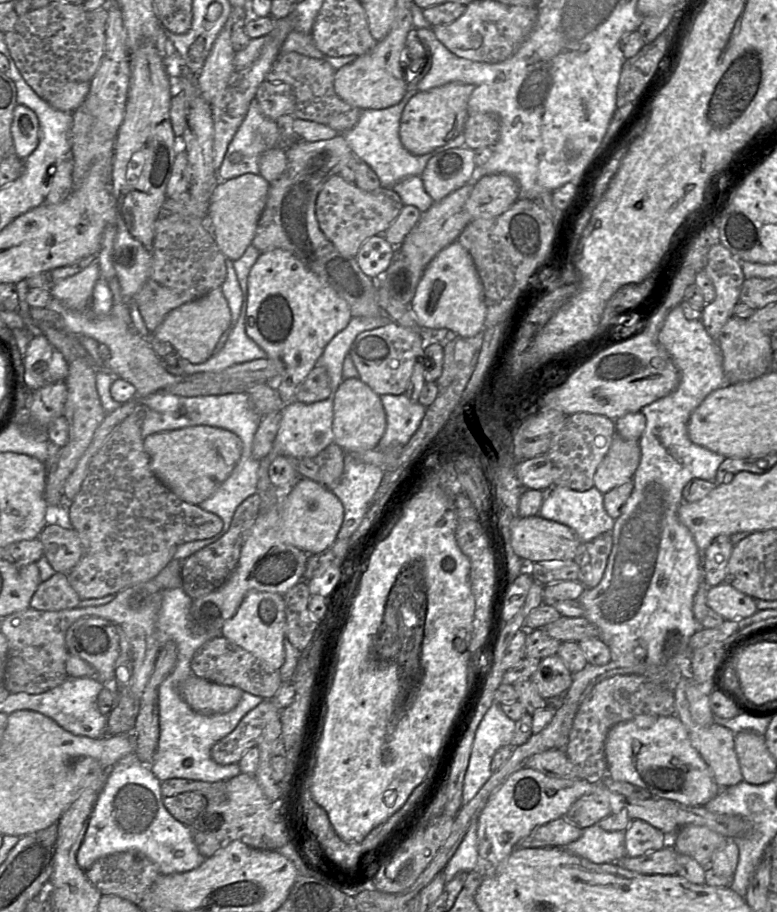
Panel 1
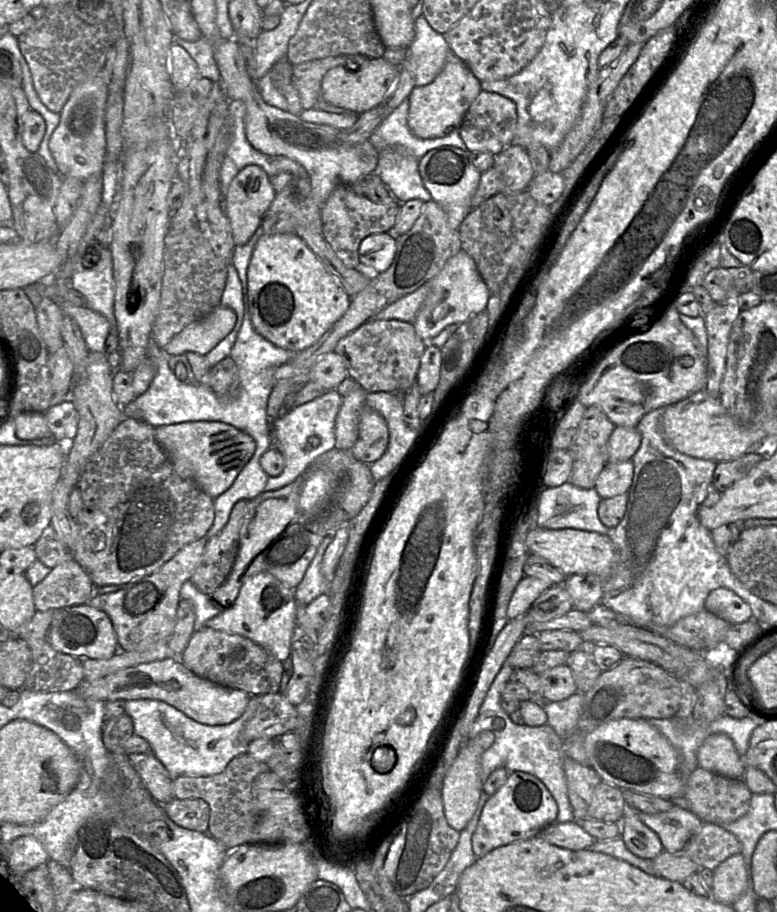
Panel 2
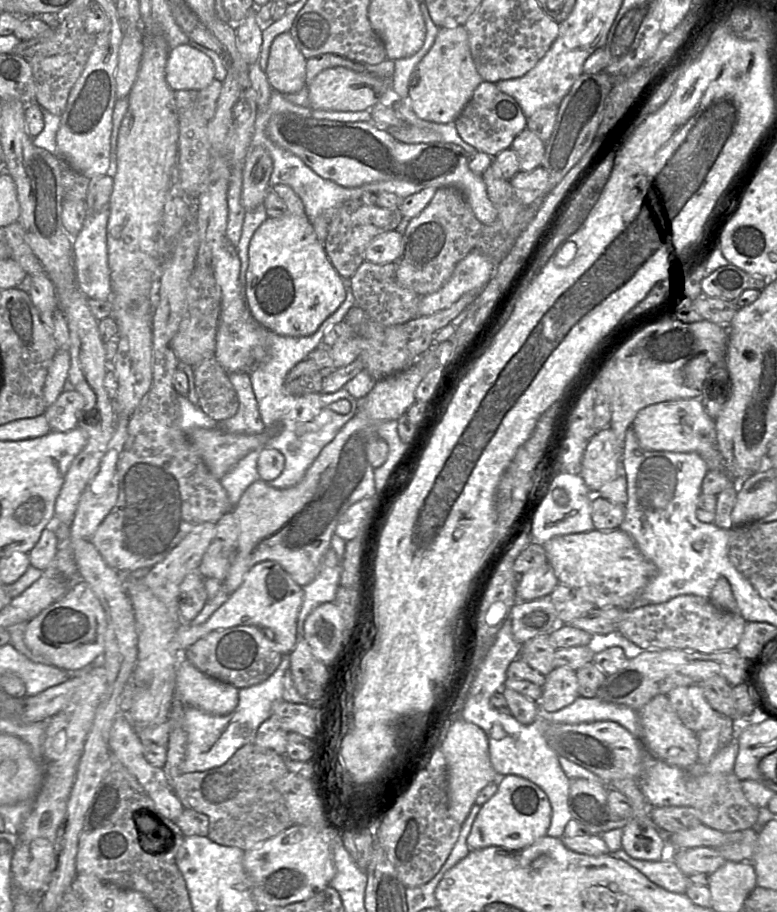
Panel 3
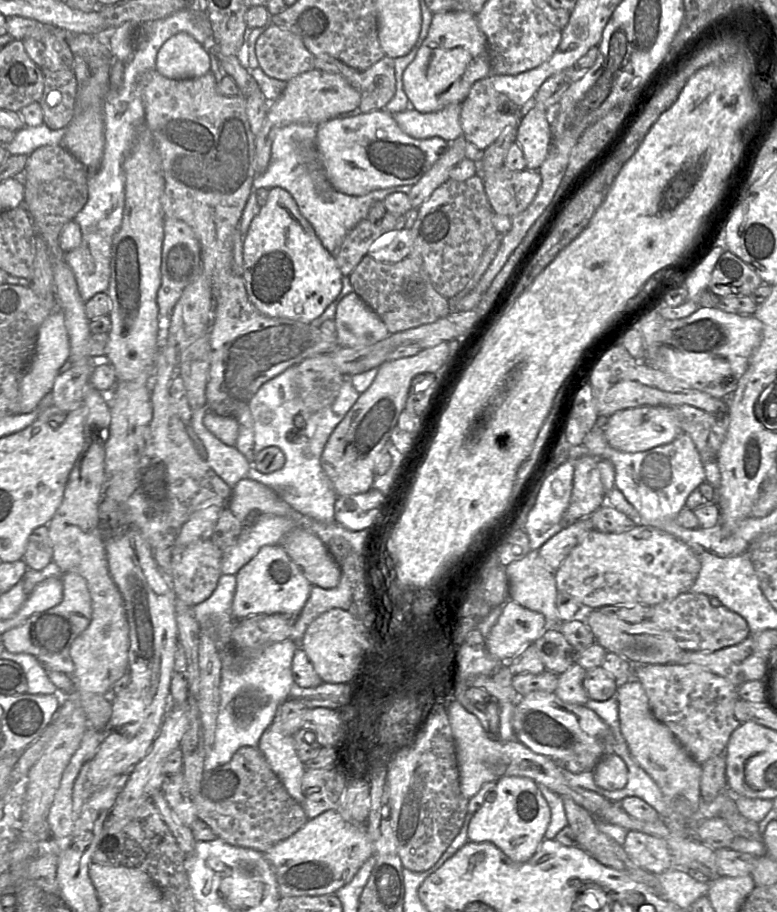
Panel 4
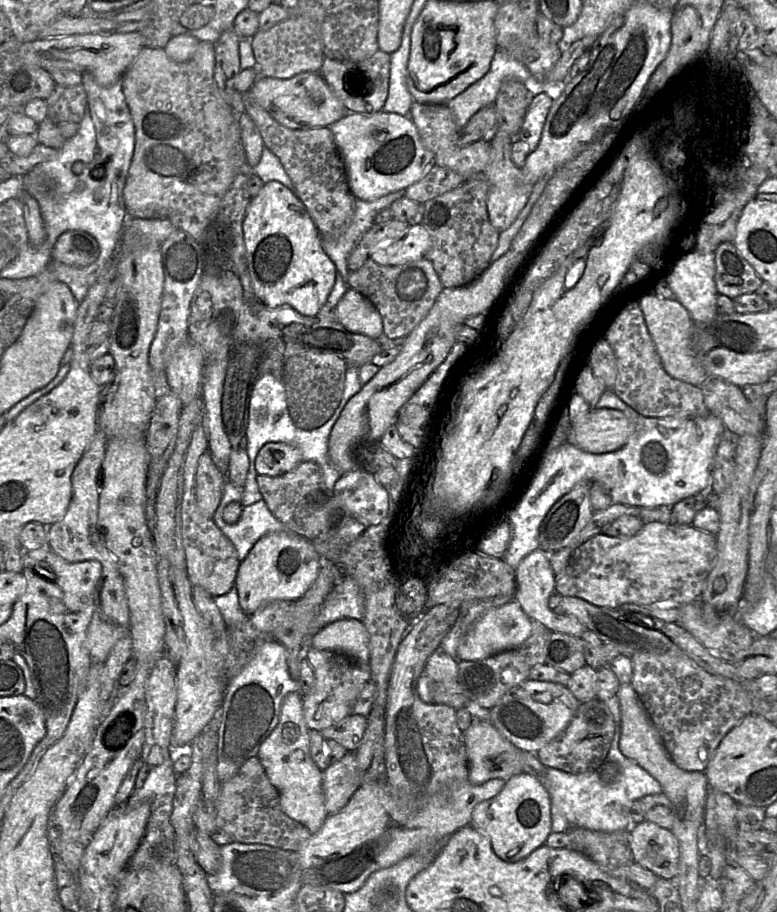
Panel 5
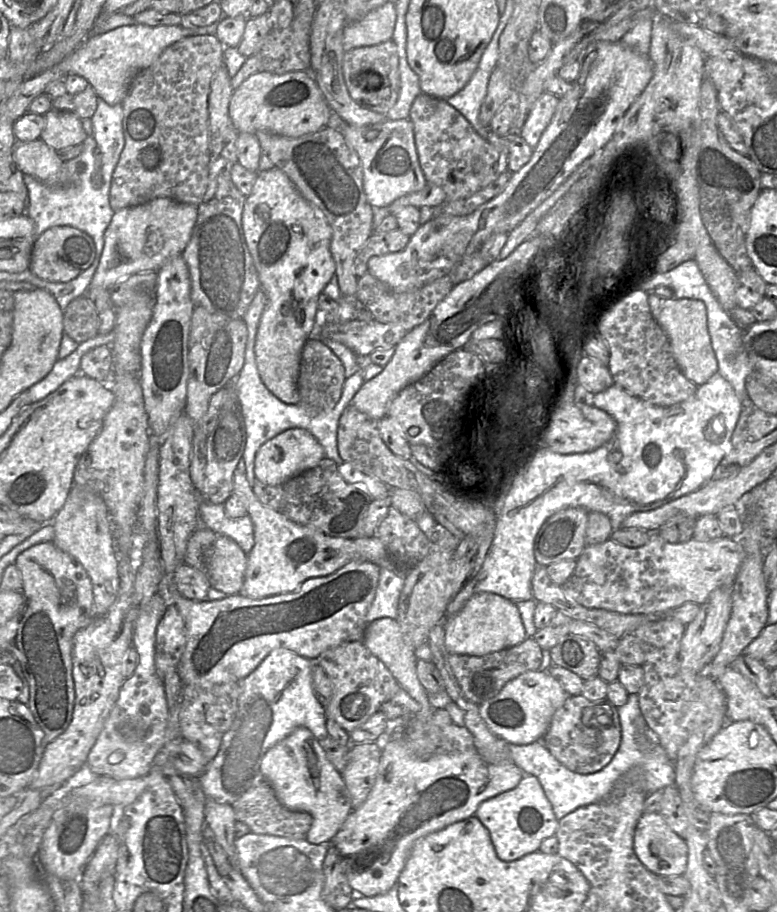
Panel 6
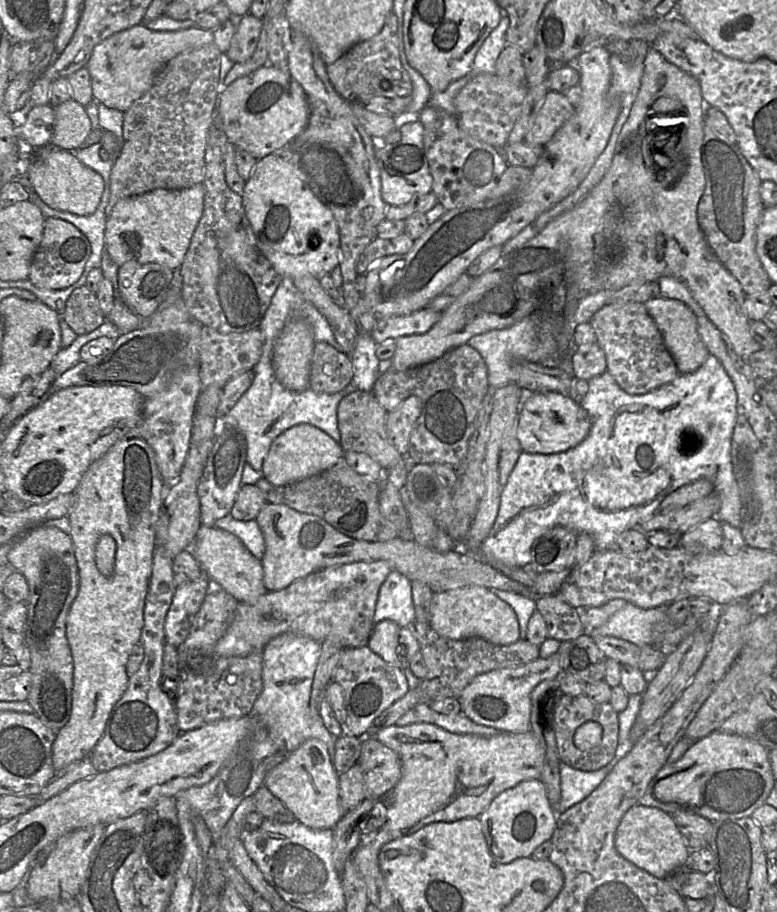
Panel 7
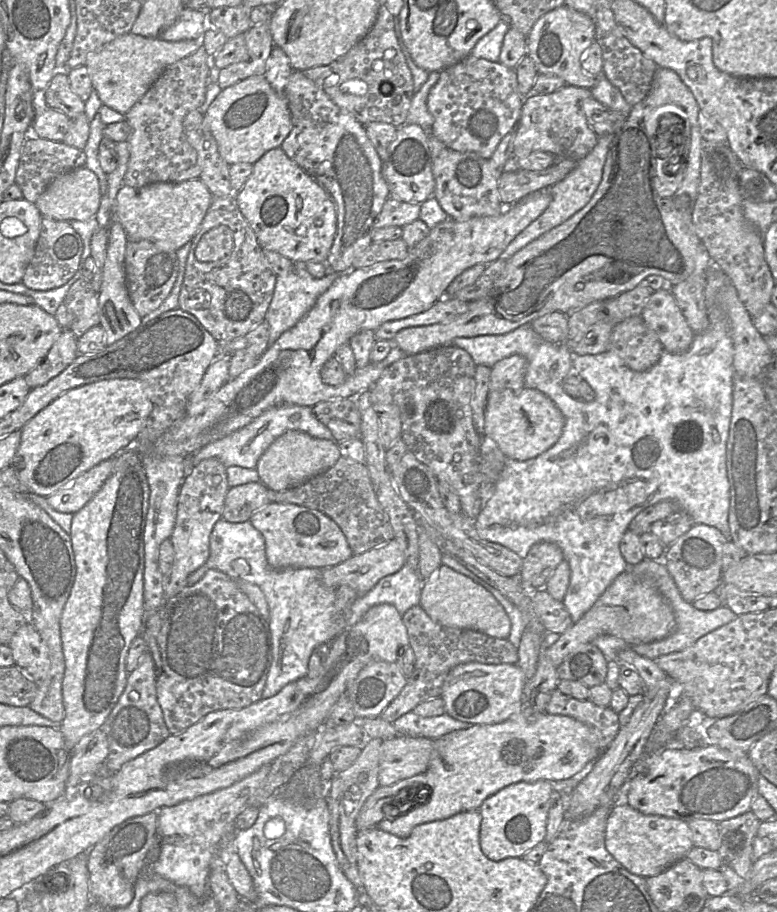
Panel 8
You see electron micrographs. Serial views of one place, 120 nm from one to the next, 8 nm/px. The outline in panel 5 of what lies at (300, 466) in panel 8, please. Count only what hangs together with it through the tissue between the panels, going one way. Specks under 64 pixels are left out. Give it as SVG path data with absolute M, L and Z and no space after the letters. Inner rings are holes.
M270 442L259 450L255 470L258 475L276 477L295 469L302 462L301 451L295 445Z

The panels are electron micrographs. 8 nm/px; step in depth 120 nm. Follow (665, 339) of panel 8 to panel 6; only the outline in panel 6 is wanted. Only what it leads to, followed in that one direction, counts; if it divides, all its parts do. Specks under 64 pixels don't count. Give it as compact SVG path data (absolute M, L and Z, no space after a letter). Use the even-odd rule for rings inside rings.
M649 293L653 318L668 336L673 357L687 379L697 386L706 383L718 372L718 362L707 327L707 312L702 301L686 298L664 298Z

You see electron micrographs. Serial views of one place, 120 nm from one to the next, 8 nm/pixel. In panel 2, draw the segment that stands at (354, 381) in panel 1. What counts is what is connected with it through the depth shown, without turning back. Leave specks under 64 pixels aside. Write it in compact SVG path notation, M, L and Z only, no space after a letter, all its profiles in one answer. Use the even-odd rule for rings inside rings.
M364 405L359 417L359 434L350 449L359 461L370 465L385 453L389 441L388 427L383 416L368 405Z

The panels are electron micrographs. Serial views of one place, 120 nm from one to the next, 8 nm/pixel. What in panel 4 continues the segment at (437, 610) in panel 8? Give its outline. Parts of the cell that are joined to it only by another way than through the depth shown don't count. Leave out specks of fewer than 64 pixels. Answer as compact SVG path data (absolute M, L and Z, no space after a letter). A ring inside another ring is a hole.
M508 599L488 634L486 647L495 658L509 661L542 635L546 629L546 623L543 614L524 608Z

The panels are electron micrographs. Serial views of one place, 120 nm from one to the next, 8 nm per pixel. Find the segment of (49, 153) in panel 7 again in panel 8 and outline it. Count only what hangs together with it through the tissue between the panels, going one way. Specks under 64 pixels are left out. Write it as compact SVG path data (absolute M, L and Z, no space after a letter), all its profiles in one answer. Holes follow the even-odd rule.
M83 166L55 178L38 197L35 205L43 217L67 222L85 221L95 217L101 198L102 192L97 175Z

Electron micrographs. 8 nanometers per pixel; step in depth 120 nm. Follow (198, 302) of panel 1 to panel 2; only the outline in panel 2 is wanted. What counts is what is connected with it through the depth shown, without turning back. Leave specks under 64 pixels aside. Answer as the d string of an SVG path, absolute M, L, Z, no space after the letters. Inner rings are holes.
M220 305L208 315L186 326L162 349L167 355L194 352L207 356L232 331L236 318L231 308Z

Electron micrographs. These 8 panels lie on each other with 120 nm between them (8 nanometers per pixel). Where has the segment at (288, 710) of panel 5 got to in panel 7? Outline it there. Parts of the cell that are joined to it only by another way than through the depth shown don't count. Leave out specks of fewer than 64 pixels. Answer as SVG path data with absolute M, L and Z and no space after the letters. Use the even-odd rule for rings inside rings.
M310 738L267 773L264 785L297 821L312 829L333 829L344 815L339 803L338 777L326 744L319 739Z

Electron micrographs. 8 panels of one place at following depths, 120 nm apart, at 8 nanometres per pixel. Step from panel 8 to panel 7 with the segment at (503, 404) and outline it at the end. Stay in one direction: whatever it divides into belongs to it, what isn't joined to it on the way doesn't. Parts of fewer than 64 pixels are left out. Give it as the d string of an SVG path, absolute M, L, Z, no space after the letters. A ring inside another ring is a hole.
M524 391L518 413L517 437L528 453L554 454L580 444L589 434L588 413L570 395L555 391Z

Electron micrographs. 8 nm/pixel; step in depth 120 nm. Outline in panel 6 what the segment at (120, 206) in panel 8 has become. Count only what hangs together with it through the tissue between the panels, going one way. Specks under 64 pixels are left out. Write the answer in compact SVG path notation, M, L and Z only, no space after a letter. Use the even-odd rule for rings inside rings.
M167 197L115 211L104 233L103 253L89 288L110 289L130 275L160 270L170 258L184 252L197 217L198 206Z

